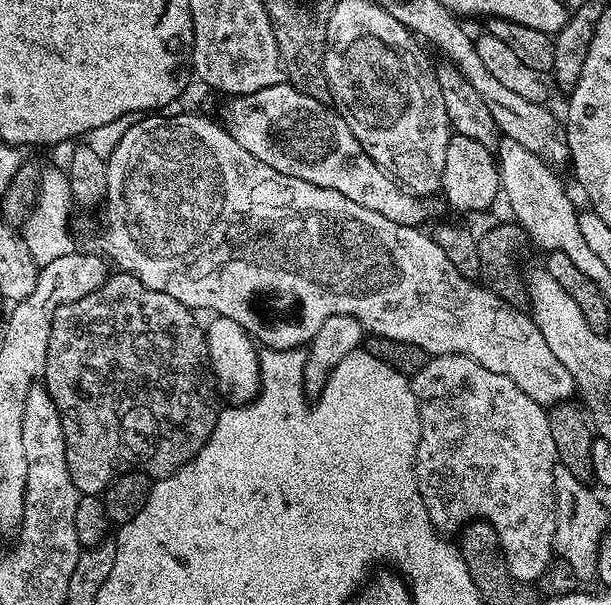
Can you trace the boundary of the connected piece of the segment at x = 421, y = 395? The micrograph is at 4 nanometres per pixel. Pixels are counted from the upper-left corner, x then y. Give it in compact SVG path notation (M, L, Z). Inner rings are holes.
M465 355L432 356L421 371L410 378L410 383L419 401L415 478L433 527L444 535L455 535L469 521L489 522L493 531L497 531L499 547L511 576L519 581L538 582L541 571L553 560L555 548L553 471L557 464L557 447L553 447L547 409L529 399L513 379L489 371Z

